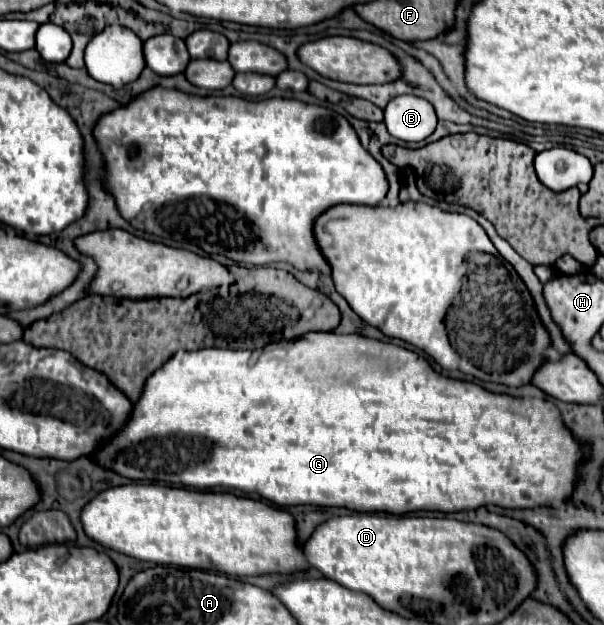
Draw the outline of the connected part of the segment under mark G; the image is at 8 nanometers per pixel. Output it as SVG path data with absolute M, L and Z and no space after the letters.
M307 332L301 338L295 340L281 340L281 342L273 342L267 344L263 350L221 350L221 348L205 348L205 350L195 350L195 352L177 352L163 368L159 368L155 374L151 374L145 382L145 390L143 396L137 400L133 414L129 418L129 424L125 430L121 430L111 442L107 442L103 448L99 448L91 458L97 460L97 464L101 464L103 468L115 470L117 474L131 478L131 480L153 480L153 482L167 482L167 484L179 484L179 486L189 486L189 488L231 488L231 490L239 490L245 494L257 494L277 506L295 506L295 504L315 504L315 506L341 506L341 508L349 508L355 512L387 512L387 514L409 514L409 512L417 512L417 510L437 510L437 512L463 512L463 510L475 510L487 504L495 504L501 508L539 508L539 506L557 506L561 502L565 502L579 478L577 472L577 464L581 464L587 456L587 450L583 444L579 444L579 440L575 440L573 432L565 426L559 410L553 406L551 400L541 400L541 398L513 398L507 394L495 394L489 390L483 390L481 386L473 384L473 382L463 382L463 380L453 380L447 378L443 374L437 374L431 364L419 356L417 352L405 350L401 346L395 344L385 344L379 340L371 340L365 336L357 336L357 334L337 334L337 332Z

